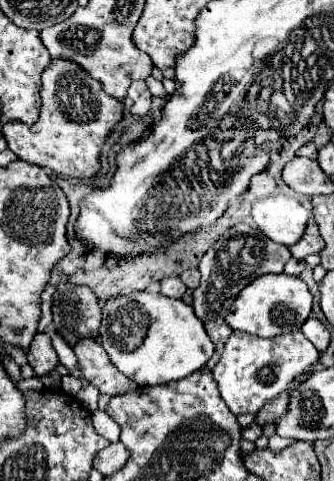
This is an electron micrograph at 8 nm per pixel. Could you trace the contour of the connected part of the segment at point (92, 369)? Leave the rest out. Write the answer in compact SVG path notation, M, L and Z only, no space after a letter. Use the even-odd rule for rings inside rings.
M95 339L77 341L73 351L79 359L83 377L89 383L93 383L99 389L99 393L113 397L113 395L135 391L139 387L129 377L125 377L117 371L117 367L111 363L105 349Z

